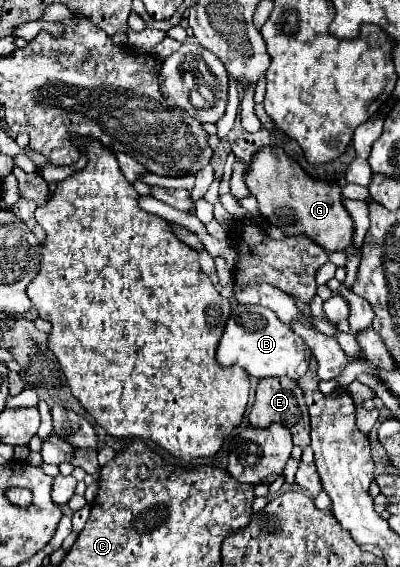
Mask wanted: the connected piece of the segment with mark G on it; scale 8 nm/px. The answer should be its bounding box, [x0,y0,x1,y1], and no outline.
[246,145,354,251]

